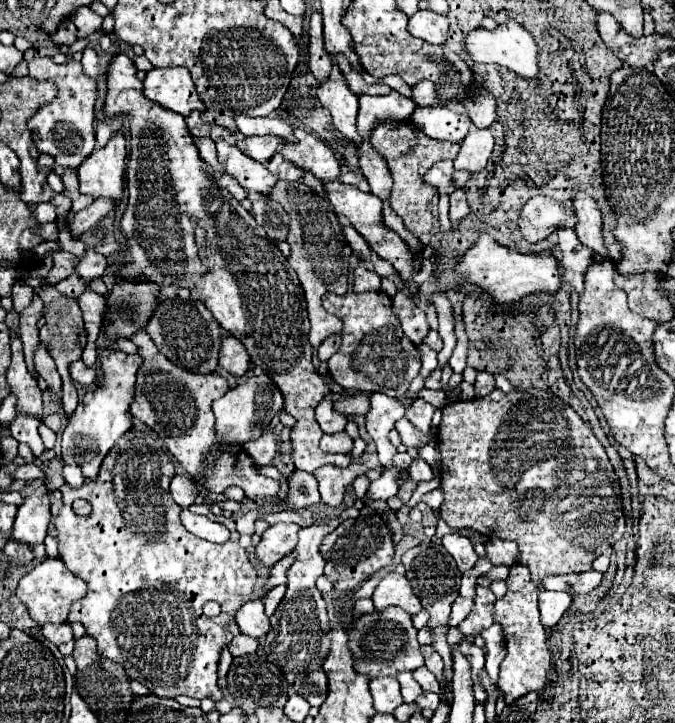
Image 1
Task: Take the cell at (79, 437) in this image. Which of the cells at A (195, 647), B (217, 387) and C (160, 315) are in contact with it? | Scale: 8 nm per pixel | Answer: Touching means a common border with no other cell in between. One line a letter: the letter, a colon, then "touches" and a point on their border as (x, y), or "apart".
A: touches (106, 455)
B: touches (133, 391)
C: apart

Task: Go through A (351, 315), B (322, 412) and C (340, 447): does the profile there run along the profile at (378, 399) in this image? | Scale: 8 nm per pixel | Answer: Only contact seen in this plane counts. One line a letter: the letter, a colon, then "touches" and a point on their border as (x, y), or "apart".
A: touches (384, 394)
B: apart
C: apart

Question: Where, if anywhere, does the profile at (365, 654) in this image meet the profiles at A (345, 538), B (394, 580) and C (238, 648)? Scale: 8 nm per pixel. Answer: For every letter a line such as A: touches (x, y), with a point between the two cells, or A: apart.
A: apart
B: touches (396, 606)
C: apart

